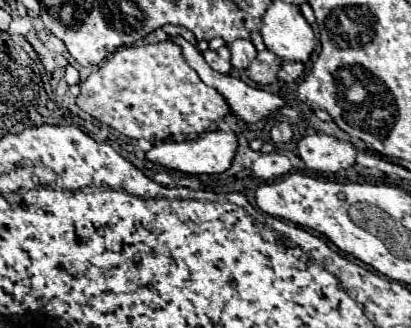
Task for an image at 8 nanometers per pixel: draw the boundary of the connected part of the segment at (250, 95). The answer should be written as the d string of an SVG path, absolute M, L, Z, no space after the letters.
M174 37L174 41L176 41L178 45L182 45L184 57L186 57L186 61L188 61L188 65L200 75L200 79L202 79L206 85L212 85L214 89L218 89L218 93L220 93L220 95L226 99L226 103L230 105L230 111L236 113L242 121L246 121L246 123L256 123L256 121L260 121L260 119L272 115L276 109L280 109L280 107L284 105L284 99L282 99L280 95L276 95L276 93L268 93L268 91L264 91L264 89L250 87L250 85L246 85L244 81L240 81L240 79L232 77L232 75L216 73L216 71L204 61L202 53L200 53L194 45L190 45L188 41L184 41L182 37Z

